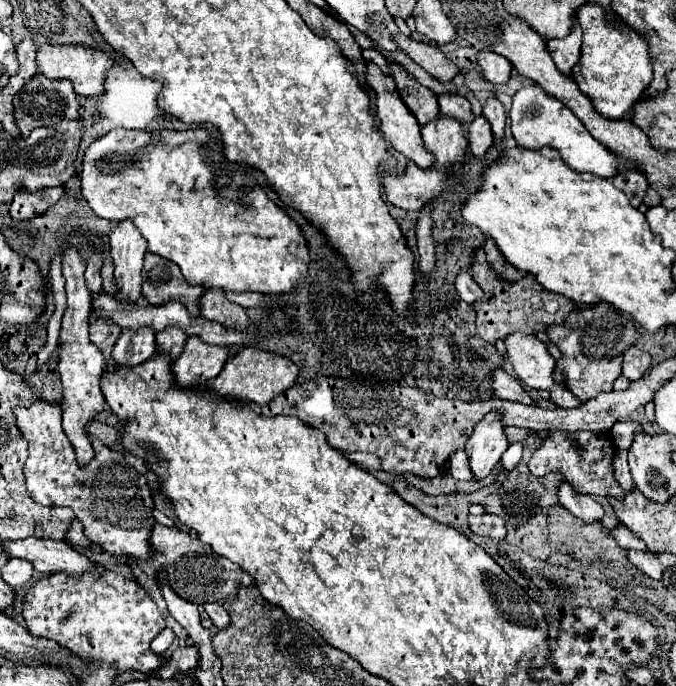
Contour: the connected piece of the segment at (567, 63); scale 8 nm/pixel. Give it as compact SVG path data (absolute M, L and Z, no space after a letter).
M574 19L574 27L572 33L564 39L554 39L554 41L546 41L546 47L558 67L558 71L562 71L562 75L570 75L574 65L580 59L580 43L582 43L582 29L580 23Z

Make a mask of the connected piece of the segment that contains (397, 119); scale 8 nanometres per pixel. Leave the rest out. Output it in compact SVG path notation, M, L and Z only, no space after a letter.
M366 63L366 87L376 93L376 111L378 111L378 119L380 119L380 129L382 129L384 137L390 139L392 147L398 153L402 153L404 157L412 159L418 167L422 167L422 169L432 167L434 165L434 155L424 149L424 143L420 139L420 125L414 119L414 115L410 115L404 101L400 99L400 95L396 91L396 85L394 85L394 79L390 75L382 73L376 63Z

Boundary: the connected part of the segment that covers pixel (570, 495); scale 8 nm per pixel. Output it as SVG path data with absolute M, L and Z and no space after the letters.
M568 483L560 485L558 497L560 497L560 503L568 511L572 511L576 517L584 519L584 523L596 523L596 521L602 521L602 517L604 517L604 509L590 495L580 495L580 493L572 491L572 487Z

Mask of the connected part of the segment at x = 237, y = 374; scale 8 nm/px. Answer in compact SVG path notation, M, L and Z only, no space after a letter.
M244 347L238 355L226 361L220 375L208 383L208 389L216 391L220 397L230 395L230 399L236 401L254 401L258 405L266 405L278 393L290 389L296 383L296 377L298 377L298 367L290 359L256 347Z

